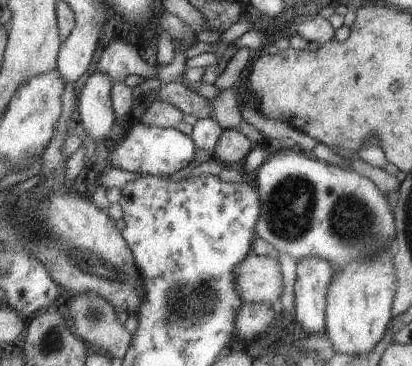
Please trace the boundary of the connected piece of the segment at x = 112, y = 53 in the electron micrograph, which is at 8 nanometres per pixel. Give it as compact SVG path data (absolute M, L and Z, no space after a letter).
M115 38L109 42L101 54L97 66L115 82L124 80L129 75L154 78L159 75L157 66L153 67L139 55L132 43L121 38Z

